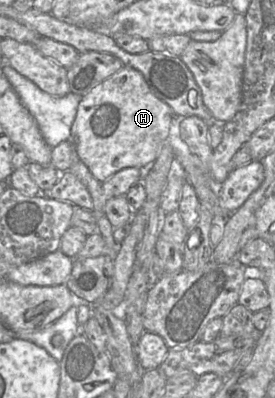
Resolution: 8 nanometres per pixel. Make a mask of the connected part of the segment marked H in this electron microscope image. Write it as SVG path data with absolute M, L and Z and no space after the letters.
M124 65L83 96L72 126L78 157L101 183L127 167L147 168L169 136L172 108L159 99L143 74Z

